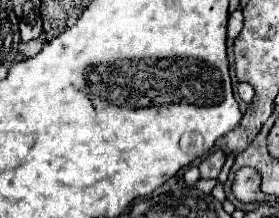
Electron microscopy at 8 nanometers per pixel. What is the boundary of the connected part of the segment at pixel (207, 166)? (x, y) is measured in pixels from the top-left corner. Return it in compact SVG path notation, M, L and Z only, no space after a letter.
M215 150L211 152L201 164L199 164L199 170L201 170L201 178L217 178L223 164L225 164L225 152L223 150Z

